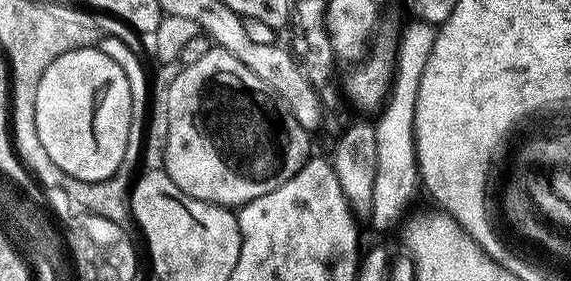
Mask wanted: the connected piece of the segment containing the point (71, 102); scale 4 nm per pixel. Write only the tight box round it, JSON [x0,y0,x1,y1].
[31,46,134,182]

